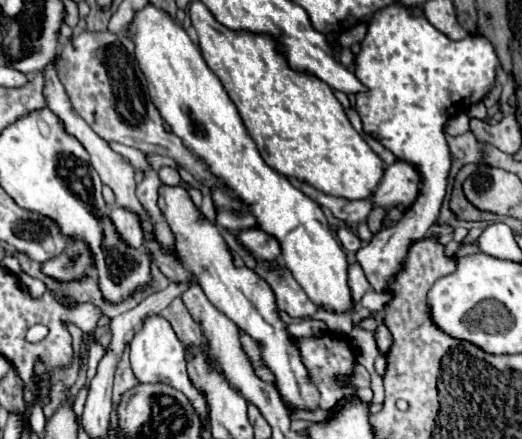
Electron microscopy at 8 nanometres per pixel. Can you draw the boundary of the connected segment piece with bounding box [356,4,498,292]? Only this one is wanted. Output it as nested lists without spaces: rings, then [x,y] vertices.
[[[390,4],[372,16],[368,24],[368,34],[362,40],[362,50],[356,56],[356,78],[368,88],[364,96],[356,96],[356,112],[360,114],[364,130],[368,134],[384,144],[396,158],[412,164],[422,176],[422,190],[416,204],[398,220],[396,226],[380,230],[378,234],[374,234],[370,244],[362,246],[356,252],[356,262],[364,268],[366,278],[376,292],[388,290],[396,268],[400,268],[400,260],[404,260],[404,252],[408,252],[408,240],[418,240],[438,220],[440,206],[446,196],[448,174],[452,168],[452,154],[446,142],[444,126],[458,112],[468,112],[472,104],[480,102],[492,90],[496,66],[496,52],[492,50],[490,40],[486,40],[484,36],[468,36],[460,42],[450,40],[446,34],[428,24],[424,16],[414,18],[410,16],[410,10],[398,4]]]

